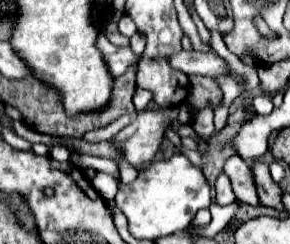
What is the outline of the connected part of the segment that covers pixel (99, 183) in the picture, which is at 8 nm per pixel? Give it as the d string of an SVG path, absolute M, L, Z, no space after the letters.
M98 173L94 177L92 185L100 193L100 197L104 197L104 199L114 199L114 195L118 191L118 181L112 175L106 175L106 173Z

